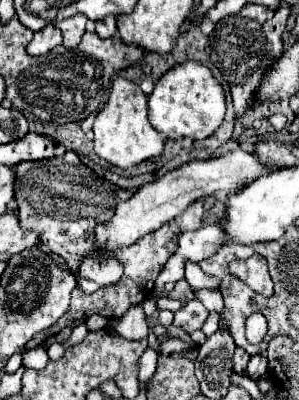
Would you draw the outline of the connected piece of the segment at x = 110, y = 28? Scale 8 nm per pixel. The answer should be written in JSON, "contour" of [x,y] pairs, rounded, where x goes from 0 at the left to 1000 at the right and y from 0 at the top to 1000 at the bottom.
{"contour":[[[361,40],[361,50],[341,50],[341,60],[321,60],[321,85],[341,95],[375,95],[388,90],[395,65],[388,65],[388,45]]]}

